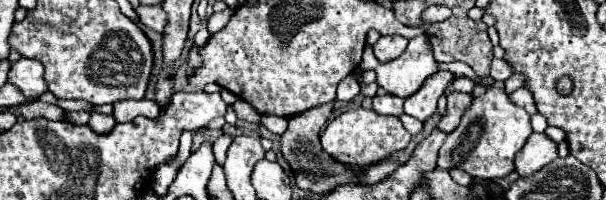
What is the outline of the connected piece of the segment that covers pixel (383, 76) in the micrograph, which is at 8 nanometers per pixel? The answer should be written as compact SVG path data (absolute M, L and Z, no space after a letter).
M421 34L409 40L407 50L391 62L377 62L371 46L367 44L367 50L363 52L363 60L359 68L375 70L377 84L385 88L389 94L409 98L421 88L427 76L437 72L437 62L433 58L433 50L431 50L431 44L427 42L427 36Z

